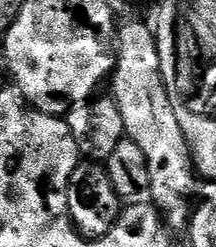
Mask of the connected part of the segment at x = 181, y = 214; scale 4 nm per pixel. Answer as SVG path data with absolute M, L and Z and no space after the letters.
M138 17L127 18L123 23L126 24L123 27L121 24L116 31L112 97L116 105L120 105L126 138L136 141L136 145L144 149L149 171L151 204L164 216L170 230L185 230L189 226L192 212L190 196L195 186L194 179L196 180L190 146L184 137L184 129L180 129L180 121L176 121L176 113L164 85L158 41L151 24L149 27L148 24L141 23Z

